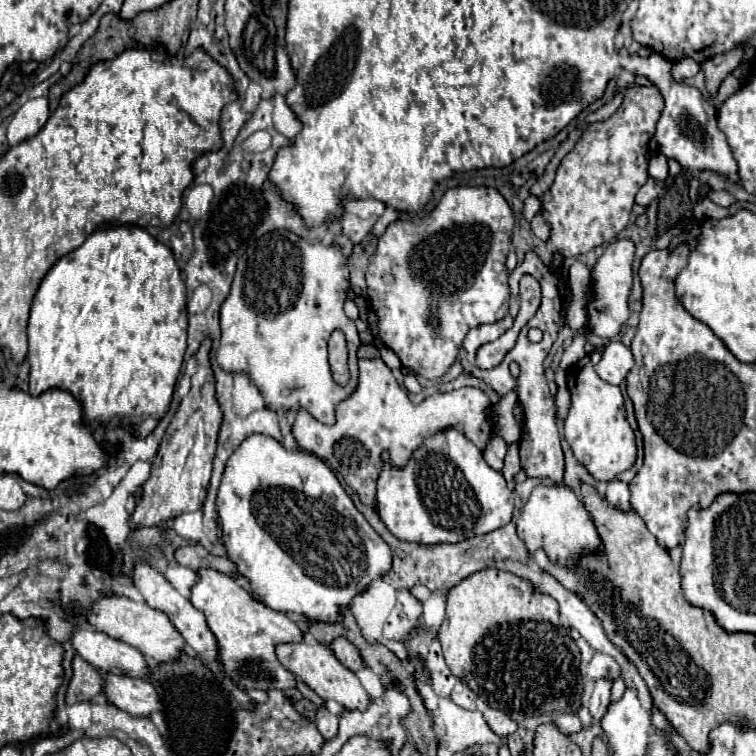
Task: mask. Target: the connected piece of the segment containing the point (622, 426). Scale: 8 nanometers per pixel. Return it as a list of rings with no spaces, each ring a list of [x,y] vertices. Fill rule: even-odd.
[[[593,351],[587,353],[581,361],[577,361],[573,369],[569,369],[571,409],[565,419],[565,439],[569,441],[579,463],[585,463],[585,457],[589,457],[589,463],[585,467],[591,473],[591,477],[595,481],[609,483],[635,463],[637,451],[635,435],[625,419],[621,389],[609,385],[595,373],[595,365],[599,363],[599,359],[601,353]]]

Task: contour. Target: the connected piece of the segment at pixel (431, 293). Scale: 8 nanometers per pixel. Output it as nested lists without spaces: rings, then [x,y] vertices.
[[[453,187],[447,189],[439,205],[425,217],[393,221],[381,235],[371,265],[367,269],[367,295],[379,317],[379,337],[395,351],[403,367],[437,379],[449,371],[469,329],[497,323],[509,311],[509,285],[505,257],[511,249],[513,211],[493,187]]]

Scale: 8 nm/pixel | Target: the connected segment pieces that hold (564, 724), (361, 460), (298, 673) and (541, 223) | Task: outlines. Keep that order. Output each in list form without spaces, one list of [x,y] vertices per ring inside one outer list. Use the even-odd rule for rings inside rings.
[[[571,713],[571,715],[555,715],[553,721],[555,721],[555,723],[561,727],[561,731],[565,731],[567,735],[579,733],[579,731],[583,729],[583,725],[581,725],[581,721],[579,721],[579,717],[577,717],[575,713]]]
[[[359,359],[359,385],[355,389],[353,395],[349,395],[345,401],[341,401],[335,409],[335,423],[333,425],[325,425],[319,423],[309,411],[301,409],[297,411],[295,423],[293,423],[293,437],[297,439],[299,447],[303,451],[309,451],[313,455],[317,455],[319,459],[327,461],[335,471],[339,471],[345,479],[345,483],[357,491],[357,495],[361,497],[361,501],[369,507],[373,507],[375,503],[375,483],[377,477],[381,473],[381,451],[387,449],[391,453],[391,461],[397,467],[403,467],[411,453],[423,443],[425,437],[445,429],[445,427],[453,427],[453,425],[461,425],[465,427],[465,437],[471,439],[479,449],[485,449],[487,441],[493,435],[493,427],[491,421],[487,417],[487,397],[483,391],[473,389],[473,387],[465,387],[465,389],[457,389],[451,393],[443,393],[443,395],[433,395],[429,399],[425,399],[419,405],[413,405],[407,397],[407,391],[399,387],[397,379],[393,377],[391,369],[381,361],[381,359]]]
[[[279,643],[275,647],[277,659],[281,661],[281,665],[291,671],[295,677],[301,677],[303,683],[307,683],[319,697],[323,699],[335,699],[341,707],[345,709],[359,709],[363,711],[371,699],[367,695],[367,691],[363,689],[363,685],[359,683],[357,675],[353,671],[349,671],[347,667],[343,667],[337,657],[333,655],[333,651],[323,645],[323,643]]]
[[[541,214],[536,215],[530,222],[533,233],[543,241],[547,241],[550,236],[550,228]]]

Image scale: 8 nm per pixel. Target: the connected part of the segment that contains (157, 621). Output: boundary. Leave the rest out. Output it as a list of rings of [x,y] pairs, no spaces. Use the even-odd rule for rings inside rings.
[[[105,595],[99,601],[93,603],[91,613],[83,615],[77,613],[79,619],[85,619],[95,631],[103,631],[113,639],[119,639],[123,643],[133,645],[135,649],[139,649],[145,657],[153,659],[153,661],[173,661],[177,659],[179,651],[183,649],[183,637],[181,633],[169,623],[167,615],[149,607],[147,603],[141,601],[133,601],[129,597],[119,597],[119,595]]]

